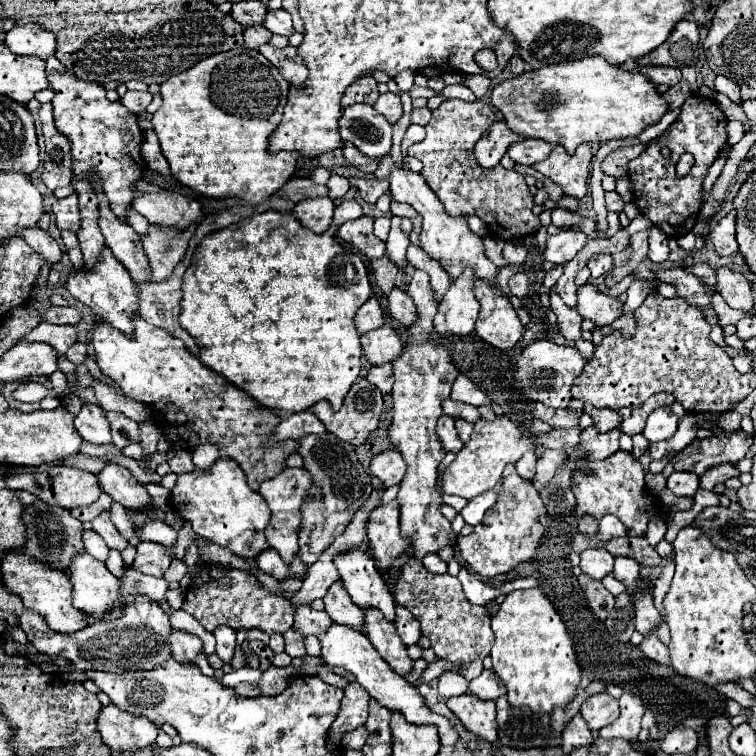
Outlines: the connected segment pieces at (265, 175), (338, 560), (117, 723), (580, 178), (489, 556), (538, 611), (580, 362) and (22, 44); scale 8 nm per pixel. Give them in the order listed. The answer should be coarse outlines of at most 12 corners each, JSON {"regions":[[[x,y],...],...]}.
{"regions":[[[259,51],[161,85],[171,175],[255,205],[293,175],[267,153],[289,83]],[[367,545],[335,557],[357,607],[395,621],[395,599],[367,557]],[[115,705],[99,713],[99,733],[113,751],[157,745],[155,723]],[[559,145],[533,169],[567,195],[587,195],[591,145],[575,155]],[[513,465],[463,561],[483,577],[529,561],[547,509]],[[541,589],[491,619],[493,671],[511,705],[571,703],[581,669]],[[541,339],[523,349],[513,383],[567,409],[587,359]],[[41,25],[13,27],[5,43],[15,55],[55,55],[55,37]]]}

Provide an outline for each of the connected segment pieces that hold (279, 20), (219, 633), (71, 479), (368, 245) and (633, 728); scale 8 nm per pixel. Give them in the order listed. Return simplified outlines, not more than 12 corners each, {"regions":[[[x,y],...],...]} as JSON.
{"regions":[[[269,11],[263,23],[271,33],[291,37],[291,15]],[[231,627],[215,631],[217,655],[231,663],[235,631]],[[73,467],[7,475],[27,489],[63,509],[91,505],[97,477]],[[373,217],[339,227],[337,235],[367,259],[381,259],[385,243],[373,233]],[[625,691],[619,719],[599,729],[601,739],[635,741],[645,706]]]}

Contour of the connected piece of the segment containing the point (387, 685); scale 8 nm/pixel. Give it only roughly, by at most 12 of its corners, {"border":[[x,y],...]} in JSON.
{"border":[[345,625],[319,635],[321,657],[343,667],[389,711],[435,725],[455,745],[453,723]]}

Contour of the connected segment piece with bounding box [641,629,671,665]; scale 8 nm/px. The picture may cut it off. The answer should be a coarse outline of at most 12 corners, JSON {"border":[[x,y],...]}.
{"border":[[655,629],[641,643],[649,659],[671,665],[667,645],[659,641]]}

